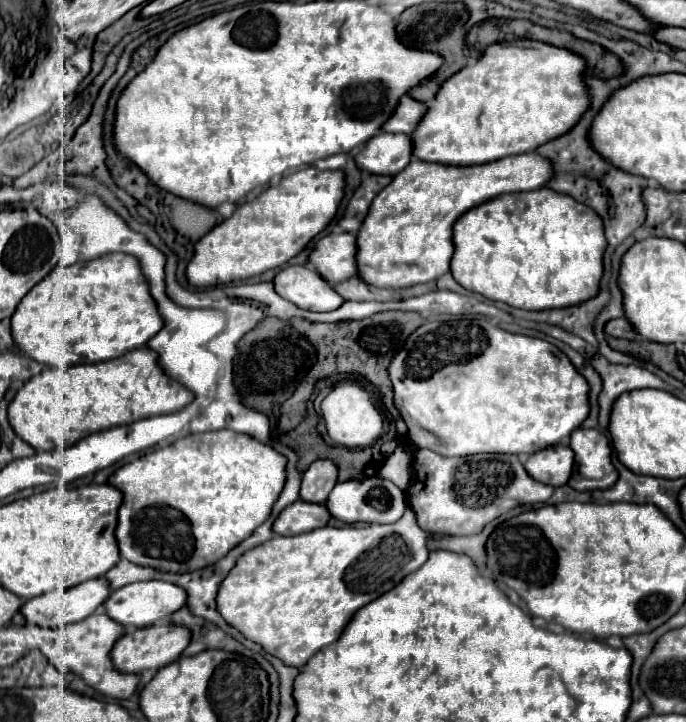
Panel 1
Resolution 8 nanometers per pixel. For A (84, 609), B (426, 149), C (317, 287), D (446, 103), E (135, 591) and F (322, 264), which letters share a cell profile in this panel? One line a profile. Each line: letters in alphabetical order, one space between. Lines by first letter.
A
B D
C
E
F

